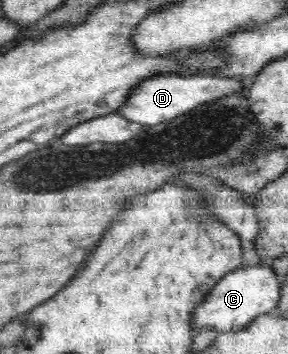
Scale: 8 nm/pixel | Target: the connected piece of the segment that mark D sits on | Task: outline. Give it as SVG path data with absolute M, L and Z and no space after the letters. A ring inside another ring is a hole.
M164 74L163 76L149 77L147 81L139 83L131 91L126 104L118 109L121 116L131 122L141 122L149 127L157 125L161 121L171 121L183 113L197 110L201 105L214 104L215 101L223 100L227 95L239 95L240 92L248 91L253 85L255 77L245 79L219 78L213 76L179 77L177 74Z

